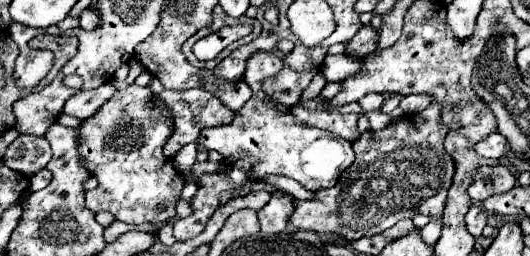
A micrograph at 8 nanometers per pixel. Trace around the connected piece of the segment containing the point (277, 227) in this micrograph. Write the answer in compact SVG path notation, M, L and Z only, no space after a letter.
M284 192L272 194L270 202L262 210L258 210L261 236L281 234L286 228L290 214L292 214L292 196Z

